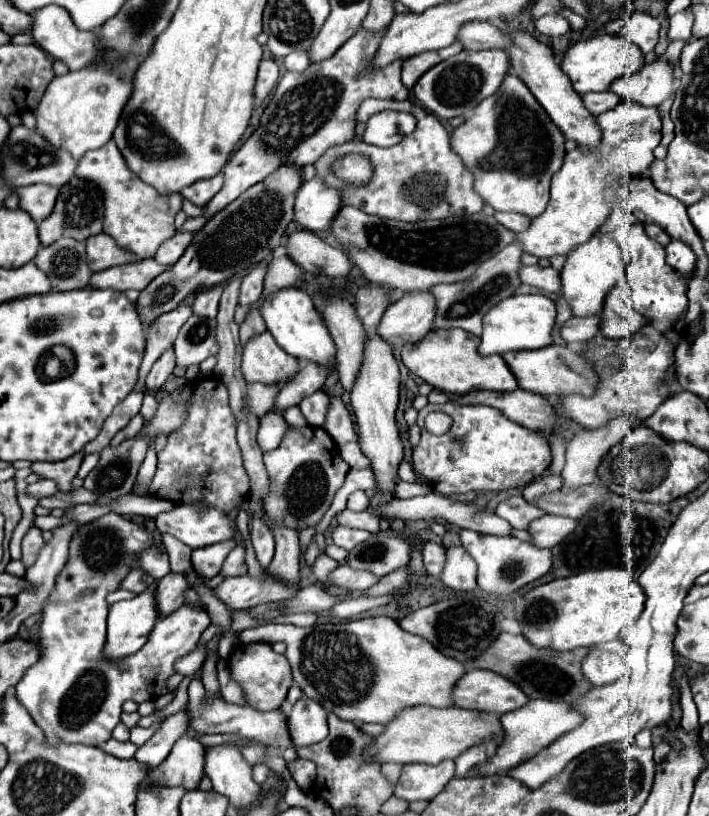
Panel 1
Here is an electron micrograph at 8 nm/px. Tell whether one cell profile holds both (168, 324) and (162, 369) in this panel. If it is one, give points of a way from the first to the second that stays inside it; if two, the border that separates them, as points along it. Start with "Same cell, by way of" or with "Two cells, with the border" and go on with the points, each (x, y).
Two cells, with the border (146, 390), (145, 381), (154, 362), (157, 362), (158, 358), (168, 348), (173, 347)

